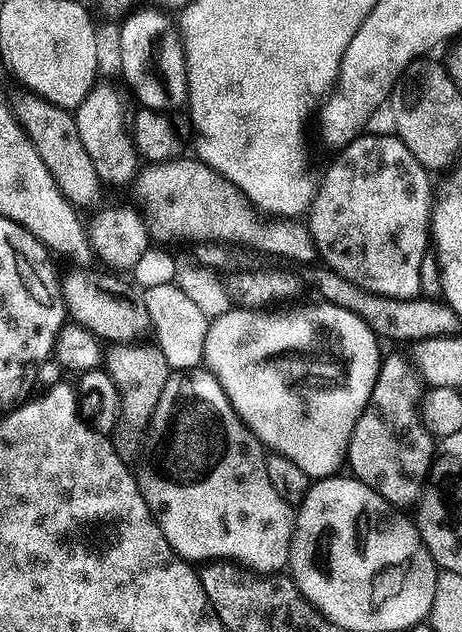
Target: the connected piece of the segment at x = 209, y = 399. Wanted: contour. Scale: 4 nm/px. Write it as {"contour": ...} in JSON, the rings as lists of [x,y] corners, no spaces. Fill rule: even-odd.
{"contour":[[[200,366],[172,371],[171,376],[165,382],[165,390],[161,390],[161,398],[157,401],[151,420],[147,424],[141,455],[137,460],[138,464],[139,469],[136,467],[133,473],[136,483],[139,484],[139,490],[152,515],[155,516],[161,534],[165,534],[169,546],[182,560],[188,562],[196,562],[195,560],[203,560],[202,562],[234,562],[236,565],[244,564],[245,567],[252,568],[255,571],[252,573],[255,574],[279,574],[288,567],[287,559],[289,558],[291,539],[295,529],[296,509],[288,500],[281,498],[281,494],[277,494],[277,490],[273,490],[273,482],[269,482],[267,456],[263,445],[247,428],[245,421],[233,410],[225,390],[221,390],[221,382],[217,382],[215,375],[207,371],[206,367]]]}

